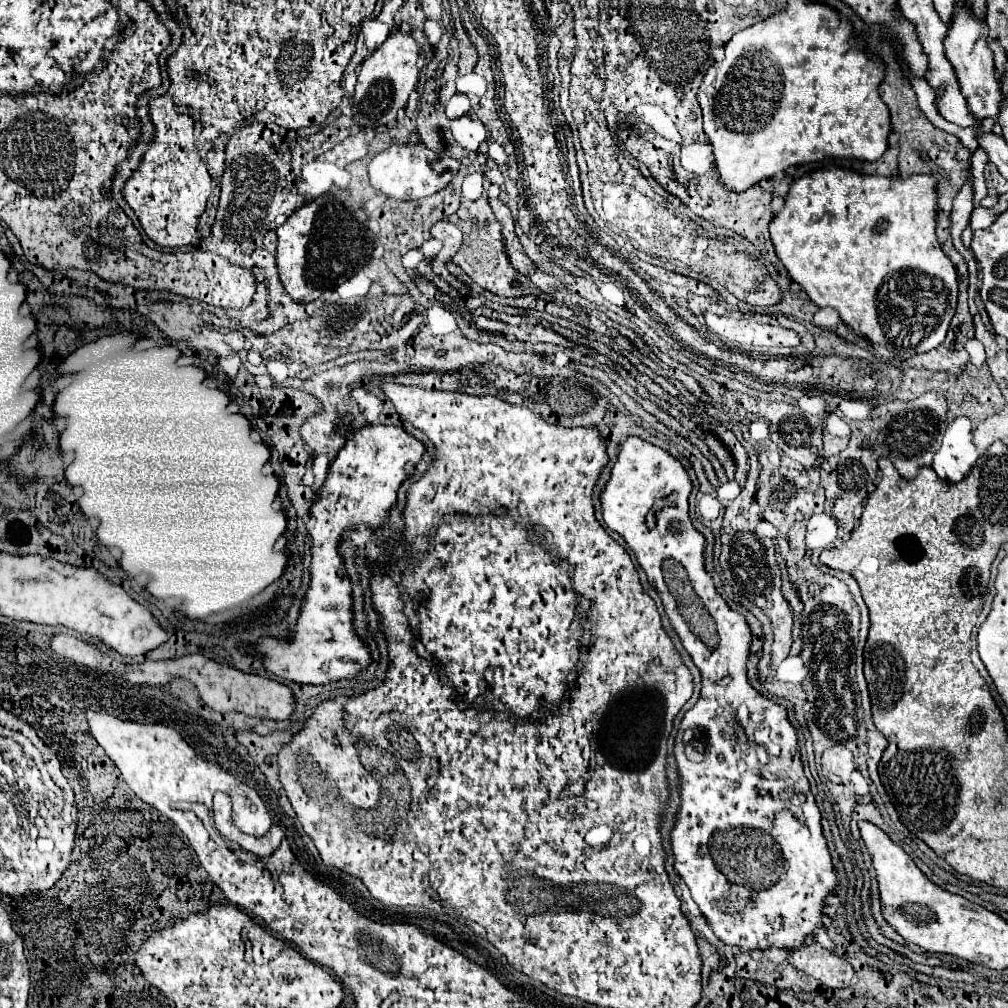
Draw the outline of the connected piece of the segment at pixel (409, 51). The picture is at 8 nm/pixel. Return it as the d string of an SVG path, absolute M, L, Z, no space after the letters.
M397 28L393 34L387 36L387 40L371 52L367 60L359 66L357 74L357 86L353 96L353 120L359 126L365 128L377 128L381 124L391 126L397 118L397 110L407 104L409 94L417 86L417 58L419 58L421 46L411 38L409 32L403 32Z

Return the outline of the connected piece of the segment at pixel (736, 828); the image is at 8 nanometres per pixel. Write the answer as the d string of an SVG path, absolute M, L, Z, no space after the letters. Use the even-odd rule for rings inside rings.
M629 436L621 446L611 478L601 494L607 526L621 534L633 550L647 580L657 588L675 632L703 676L701 696L697 704L685 712L675 738L675 758L683 782L681 810L671 832L675 870L689 886L691 898L705 914L713 932L725 944L749 952L773 946L797 948L821 928L825 900L837 890L839 878L821 830L821 812L803 774L797 732L787 720L787 708L765 698L749 684L747 660L753 634L743 614L729 608L705 570L705 536L691 524L689 494L691 478L683 464L667 450L637 436ZM667 560L669 574L681 576L673 588L663 574ZM725 676L731 676L727 686L719 684Z

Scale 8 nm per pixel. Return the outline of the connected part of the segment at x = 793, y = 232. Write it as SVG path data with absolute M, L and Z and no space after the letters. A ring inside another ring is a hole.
M829 164L827 168L809 172L791 184L791 190L785 198L785 206L769 222L769 232L771 232L771 240L775 244L775 252L781 258L781 262L785 264L791 280L797 282L819 308L825 308L825 306L835 308L839 312L839 316L843 318L843 322L847 326L851 326L857 334L869 338L871 342L889 344L889 348L893 352L899 352L901 360L907 360L913 352L915 354L927 352L927 350L939 346L939 342L943 342L943 338L947 334L947 326L949 326L949 322L955 314L955 306L957 306L957 268L951 262L951 258L941 250L937 234L935 234L935 226L937 226L937 180L935 180L935 176L913 174L903 180L899 176L859 174L851 168L841 168L837 164Z

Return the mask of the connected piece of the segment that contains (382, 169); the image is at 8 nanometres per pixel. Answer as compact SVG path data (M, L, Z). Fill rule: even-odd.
M423 142L417 144L393 144L387 150L379 152L369 162L369 178L371 186L377 192L383 192L389 198L397 200L415 200L423 196L431 196L439 190L443 190L453 176L457 174L461 162L451 156L441 156L427 148Z

